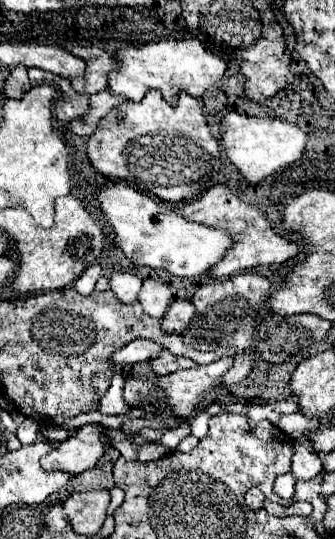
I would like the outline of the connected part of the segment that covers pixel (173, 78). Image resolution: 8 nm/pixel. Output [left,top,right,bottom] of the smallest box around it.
[110,40,230,102]

